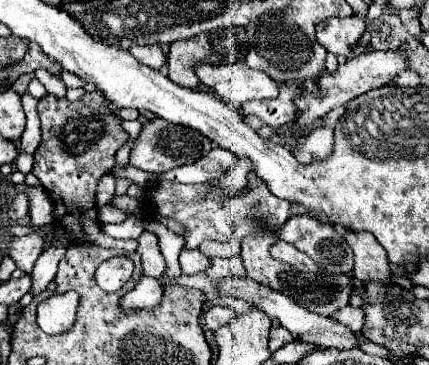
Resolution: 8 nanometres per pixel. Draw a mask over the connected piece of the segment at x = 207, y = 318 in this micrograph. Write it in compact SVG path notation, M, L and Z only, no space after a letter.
M212 305L204 311L204 319L202 319L202 325L208 329L208 331L216 331L218 327L224 327L226 323L230 323L230 319L234 319L234 311L224 307L224 305Z

